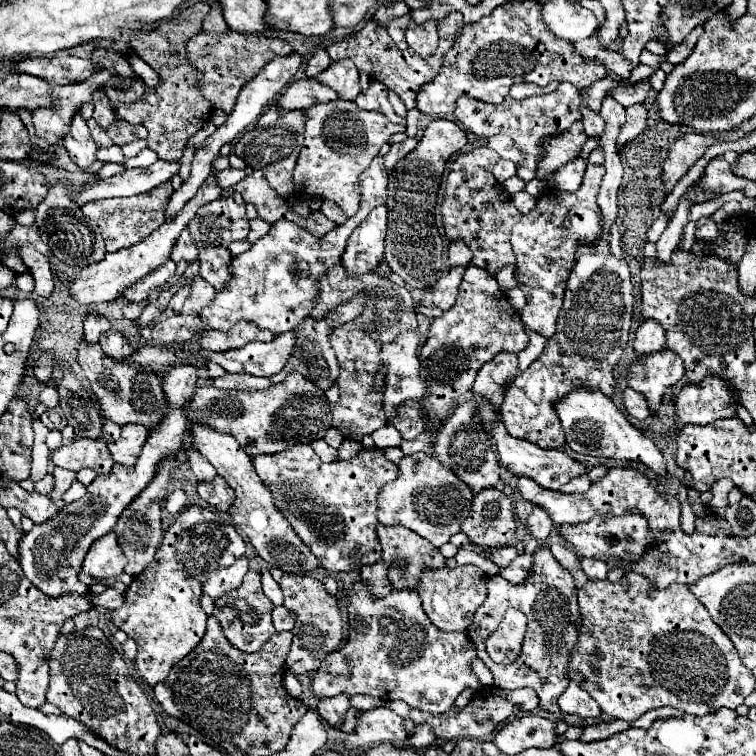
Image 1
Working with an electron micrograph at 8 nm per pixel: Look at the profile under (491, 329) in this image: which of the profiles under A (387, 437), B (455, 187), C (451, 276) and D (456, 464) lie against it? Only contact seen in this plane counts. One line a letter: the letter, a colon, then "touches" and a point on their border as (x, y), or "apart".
A: touches (398, 431)
B: touches (483, 269)
C: touches (457, 290)
D: touches (451, 411)

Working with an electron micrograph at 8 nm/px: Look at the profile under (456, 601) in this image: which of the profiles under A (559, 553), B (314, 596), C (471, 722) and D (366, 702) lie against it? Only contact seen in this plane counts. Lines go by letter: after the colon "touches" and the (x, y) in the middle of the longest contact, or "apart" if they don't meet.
A: apart
B: apart
C: apart
D: apart

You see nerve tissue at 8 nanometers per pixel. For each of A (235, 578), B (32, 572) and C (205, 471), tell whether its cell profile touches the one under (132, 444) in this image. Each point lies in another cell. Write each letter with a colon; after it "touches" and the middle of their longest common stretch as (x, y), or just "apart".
A: apart
B: touches (138, 455)
C: apart

